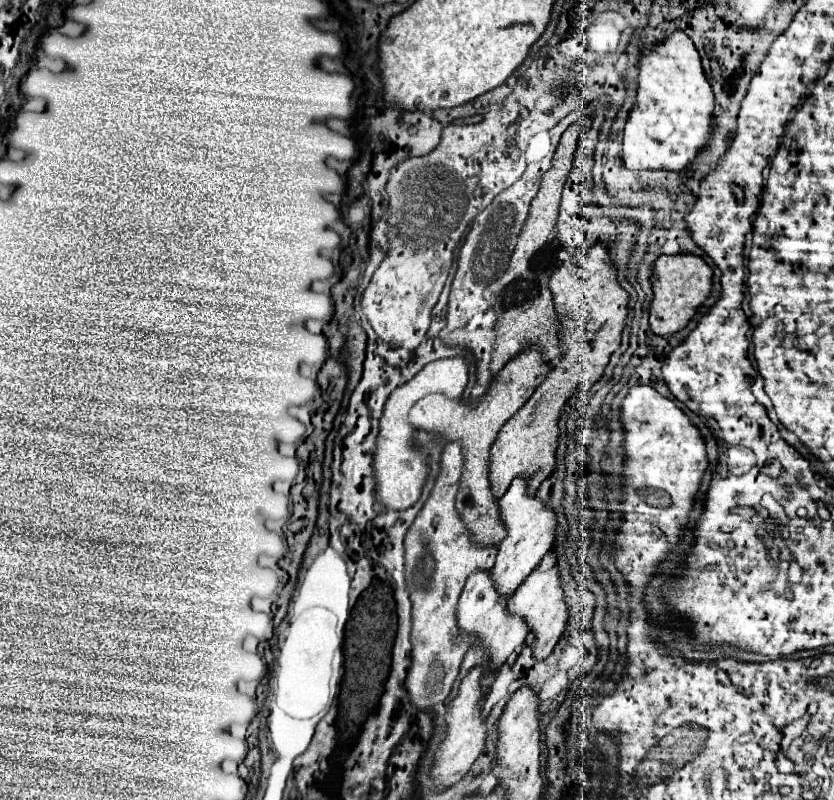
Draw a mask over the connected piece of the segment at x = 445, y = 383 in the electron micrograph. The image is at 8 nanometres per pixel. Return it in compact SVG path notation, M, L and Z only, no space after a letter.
M462 357L454 359L440 359L428 363L422 371L418 371L410 381L396 387L390 397L384 403L382 417L380 417L380 433L376 437L374 453L372 453L372 471L374 471L374 499L378 505L378 511L402 511L412 507L424 487L424 481L428 477L428 465L422 457L422 453L412 443L414 427L408 423L408 411L412 405L432 393L442 393L446 397L460 397L464 387L468 383L468 371L466 361Z

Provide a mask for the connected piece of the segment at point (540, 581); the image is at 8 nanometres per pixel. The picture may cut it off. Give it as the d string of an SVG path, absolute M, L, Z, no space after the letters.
M552 567L544 573L540 573L538 569L534 569L526 583L520 585L516 589L516 593L508 599L508 613L510 615L516 615L520 617L528 629L532 631L534 635L534 643L532 643L532 651L534 651L534 659L536 661L542 661L546 659L554 645L558 643L564 627L566 627L566 621L568 621L568 607L564 603L564 595L562 595L562 583L560 583L560 577L558 577L558 571Z

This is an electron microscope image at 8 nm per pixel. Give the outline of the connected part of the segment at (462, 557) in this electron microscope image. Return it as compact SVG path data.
M448 443L440 457L440 473L434 481L434 487L404 537L404 579L412 601L412 665L408 669L404 687L412 707L420 711L446 701L450 695L452 683L458 677L460 661L472 645L470 635L456 631L456 599L460 597L466 579L476 571L490 569L496 559L496 547L476 547L468 535L468 529L456 515L454 497L458 491L460 475L460 445Z

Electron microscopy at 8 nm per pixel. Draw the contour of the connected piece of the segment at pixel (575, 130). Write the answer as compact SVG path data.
M572 125L564 131L564 135L560 137L558 147L578 147L578 139L580 139L580 125Z

